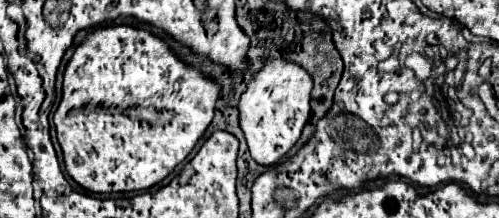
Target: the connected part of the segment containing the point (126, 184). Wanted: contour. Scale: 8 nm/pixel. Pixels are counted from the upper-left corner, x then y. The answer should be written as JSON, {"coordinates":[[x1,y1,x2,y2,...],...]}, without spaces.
{"coordinates":[[111,23,102,30,99,28,91,32,88,38,76,48,72,60,66,66,64,76,66,78,64,78,62,100,60,100,60,106,54,114,54,124,56,124,56,132,58,132,58,142,60,142,62,154,64,154,64,164,66,164,66,170,74,182,78,182,82,188,86,188,90,192,98,192,98,194,140,192,140,190,146,190,146,188,162,182,192,152,194,144,200,140,200,136,210,126,210,122,214,118,214,104,216,104,216,98,220,92,220,86,216,82,204,78,200,72,192,70,182,60,178,60,160,38,152,36,146,30,138,30,138,28,126,24,116,26,115,23]]}

